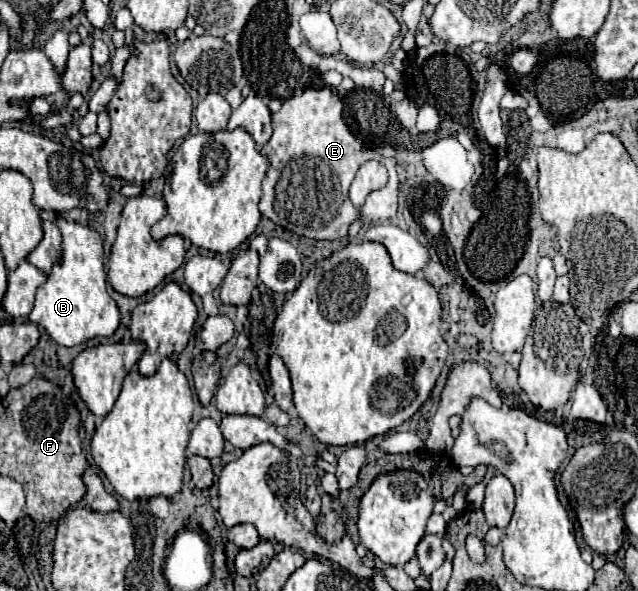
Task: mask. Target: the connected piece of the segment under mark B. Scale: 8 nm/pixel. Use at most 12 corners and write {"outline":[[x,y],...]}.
{"outline":[[56,214],[62,258],[28,320],[60,346],[112,336],[104,240]]}

